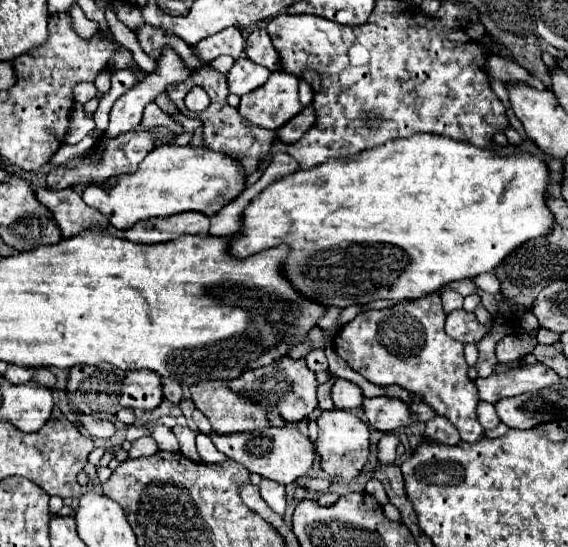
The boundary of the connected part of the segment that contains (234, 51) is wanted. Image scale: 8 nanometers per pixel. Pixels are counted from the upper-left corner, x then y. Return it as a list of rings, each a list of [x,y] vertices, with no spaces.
[[[230,26],[218,34],[202,38],[192,48],[194,48],[196,58],[202,64],[210,64],[220,54],[230,54],[234,58],[240,58],[240,54],[244,52],[244,36],[242,36],[242,30],[238,26]]]

